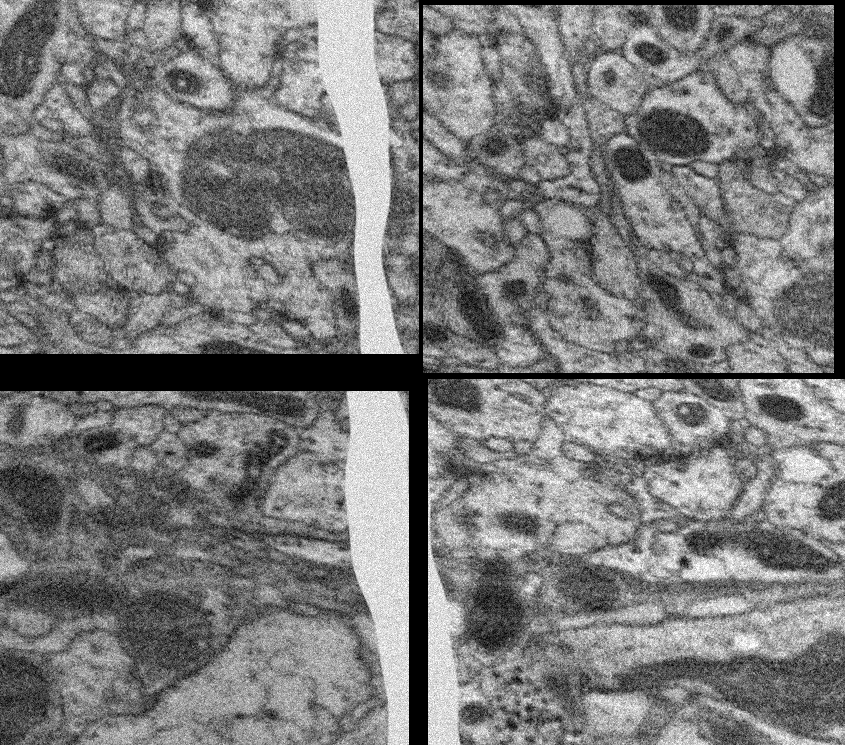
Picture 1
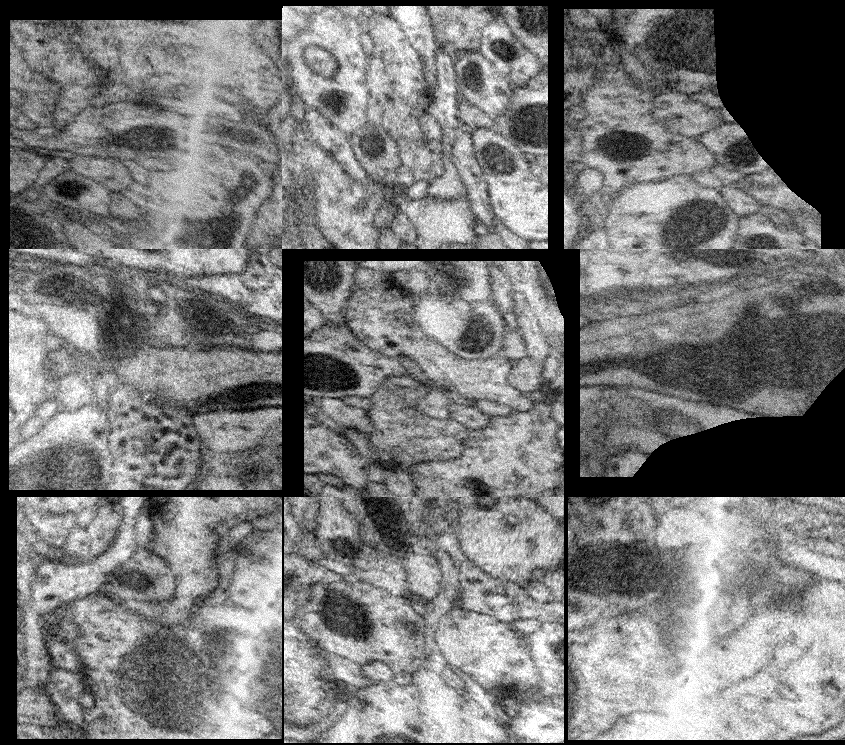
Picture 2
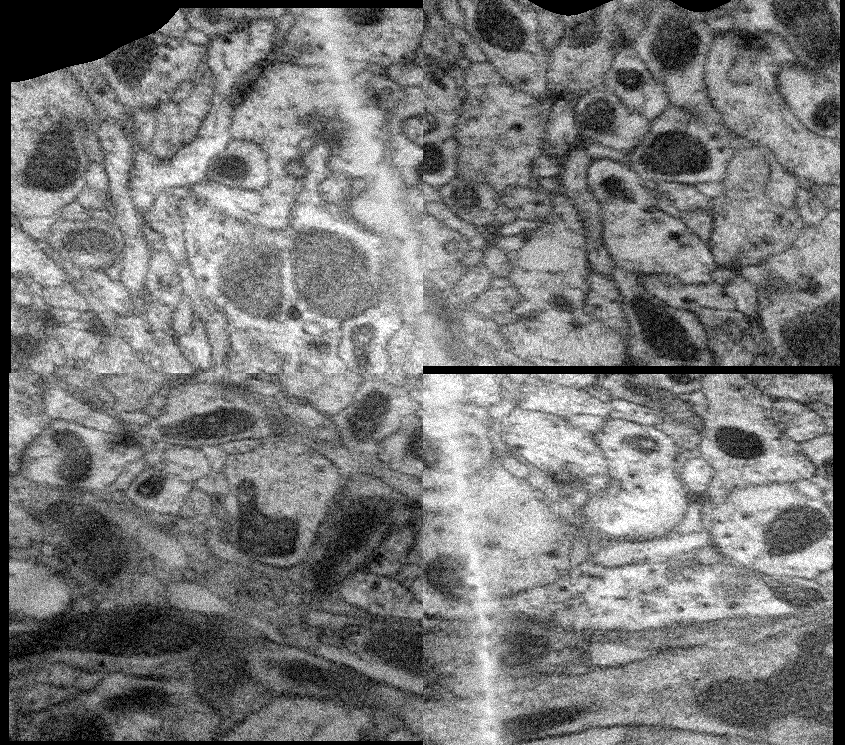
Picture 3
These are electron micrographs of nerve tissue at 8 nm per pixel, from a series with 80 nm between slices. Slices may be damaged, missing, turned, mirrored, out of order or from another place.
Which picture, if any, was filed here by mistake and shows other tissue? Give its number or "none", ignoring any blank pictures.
none

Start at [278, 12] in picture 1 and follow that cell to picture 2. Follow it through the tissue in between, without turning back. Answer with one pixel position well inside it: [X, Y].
[198, 505]

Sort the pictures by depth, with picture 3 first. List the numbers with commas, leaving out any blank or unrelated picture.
3, 2, 1

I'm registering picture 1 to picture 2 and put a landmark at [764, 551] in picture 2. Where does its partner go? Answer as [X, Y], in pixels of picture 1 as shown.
[229, 598]

